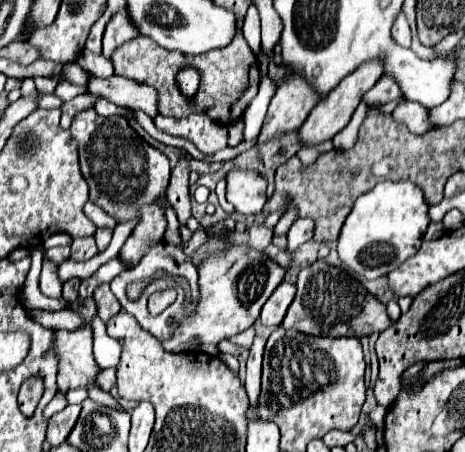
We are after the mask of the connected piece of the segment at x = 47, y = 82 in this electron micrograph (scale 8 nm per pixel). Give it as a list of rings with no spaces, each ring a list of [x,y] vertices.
[[[59,73],[55,77],[35,77],[35,85],[37,85],[39,93],[53,93],[61,81],[65,81],[63,73]]]

